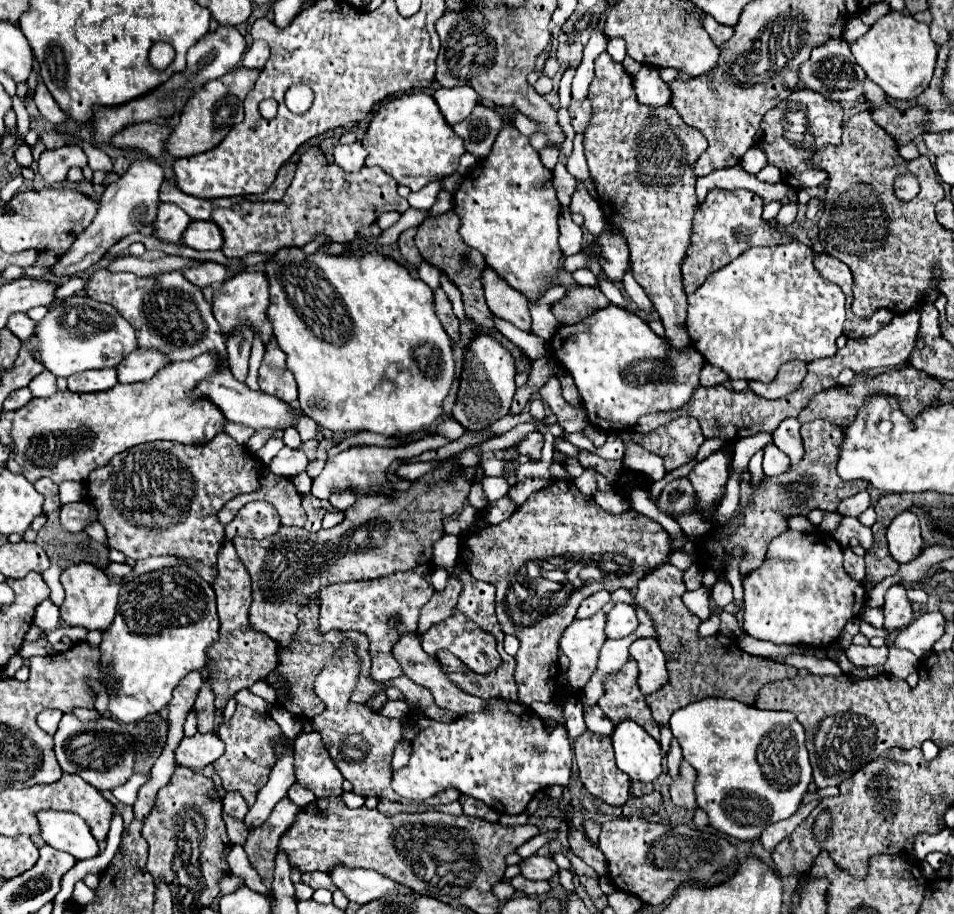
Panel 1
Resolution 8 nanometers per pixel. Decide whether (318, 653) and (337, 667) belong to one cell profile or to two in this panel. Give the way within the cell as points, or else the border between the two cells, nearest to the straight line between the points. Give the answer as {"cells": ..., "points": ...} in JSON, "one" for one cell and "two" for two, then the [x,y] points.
{"cells":"two","points":[[314,684],[323,667],[335,657],[339,647],[342,647],[343,643],[348,641]]}

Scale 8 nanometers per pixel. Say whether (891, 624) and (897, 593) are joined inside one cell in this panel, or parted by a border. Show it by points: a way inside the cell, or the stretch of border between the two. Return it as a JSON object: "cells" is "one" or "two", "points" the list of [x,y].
{"cells":"one","points":[[900,609]]}

